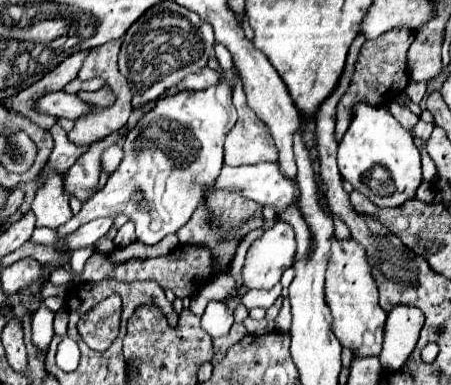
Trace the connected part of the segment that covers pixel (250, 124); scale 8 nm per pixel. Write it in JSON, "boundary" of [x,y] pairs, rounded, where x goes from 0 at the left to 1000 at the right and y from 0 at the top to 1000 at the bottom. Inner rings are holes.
{"boundary":[[[521,205],[517,273],[525,278],[530,309],[499,361],[499,429],[561,429],[570,418],[614,418],[619,397],[614,397],[614,382],[605,371],[605,356],[596,351],[596,330],[543,268],[543,242],[539,242],[530,205]]]}

